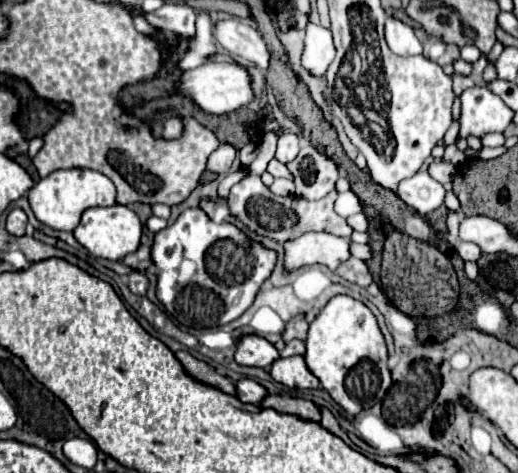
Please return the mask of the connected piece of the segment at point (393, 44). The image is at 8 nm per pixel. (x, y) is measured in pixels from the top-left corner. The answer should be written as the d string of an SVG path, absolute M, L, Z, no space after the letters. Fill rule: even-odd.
M387 16L385 40L387 40L391 52L395 52L397 56L417 56L423 50L413 28L393 16Z

